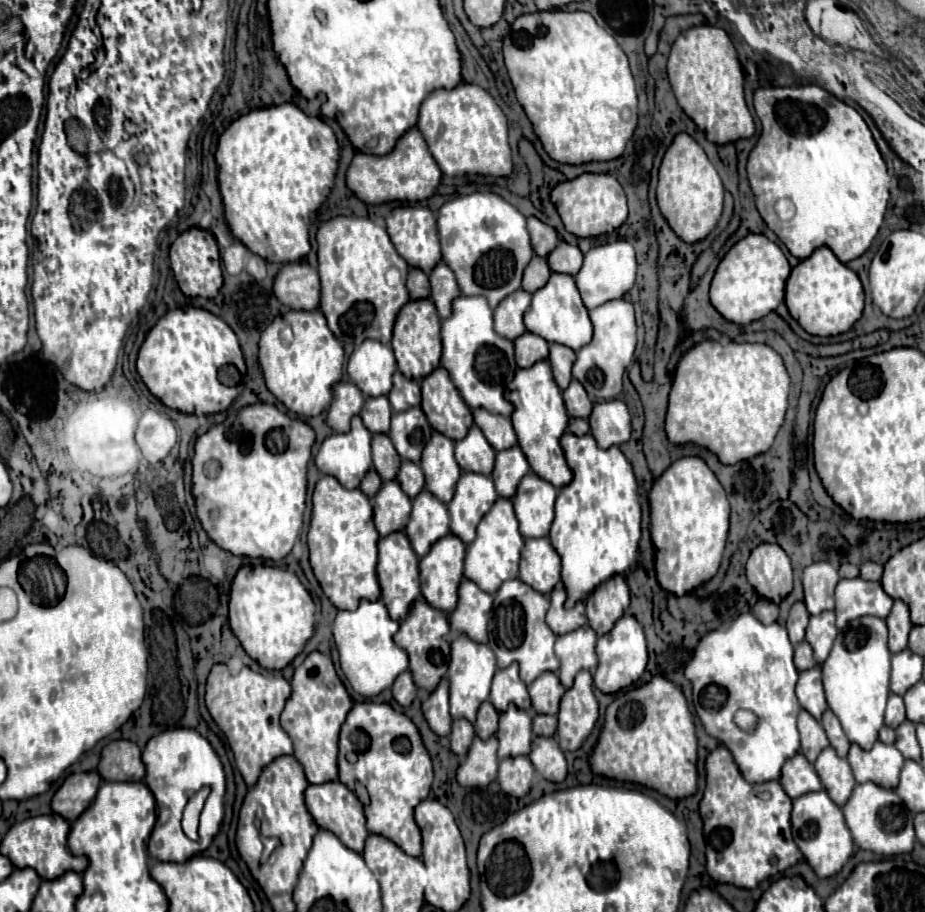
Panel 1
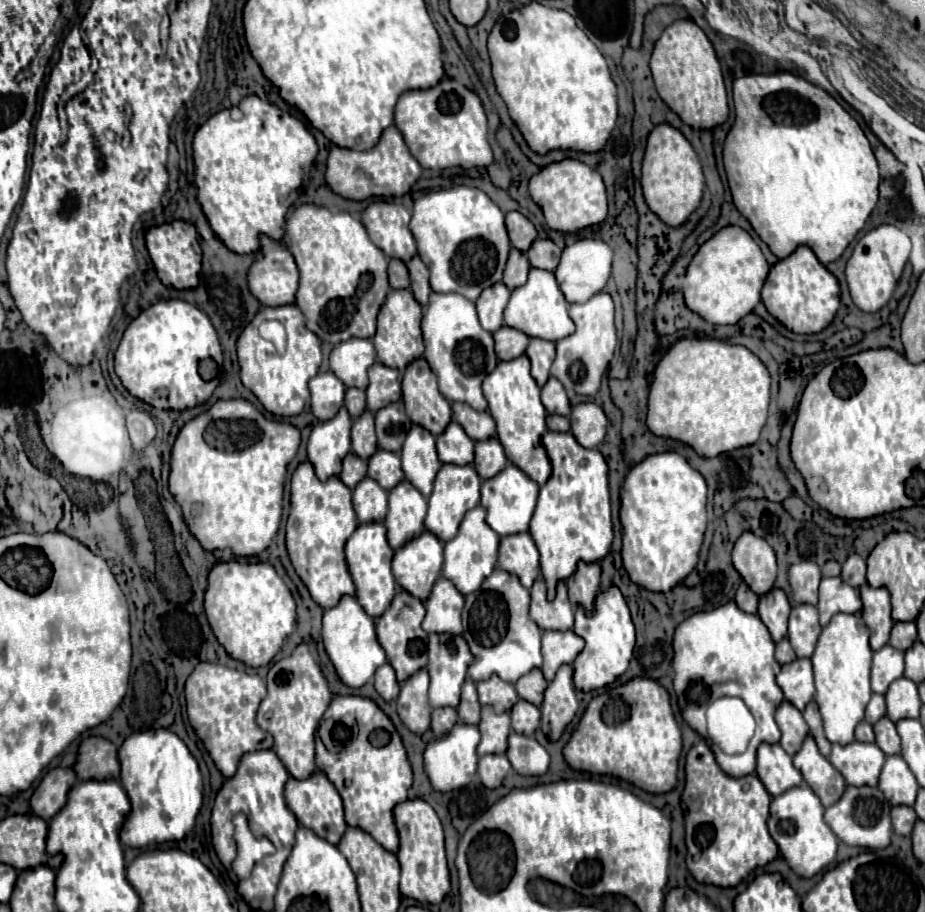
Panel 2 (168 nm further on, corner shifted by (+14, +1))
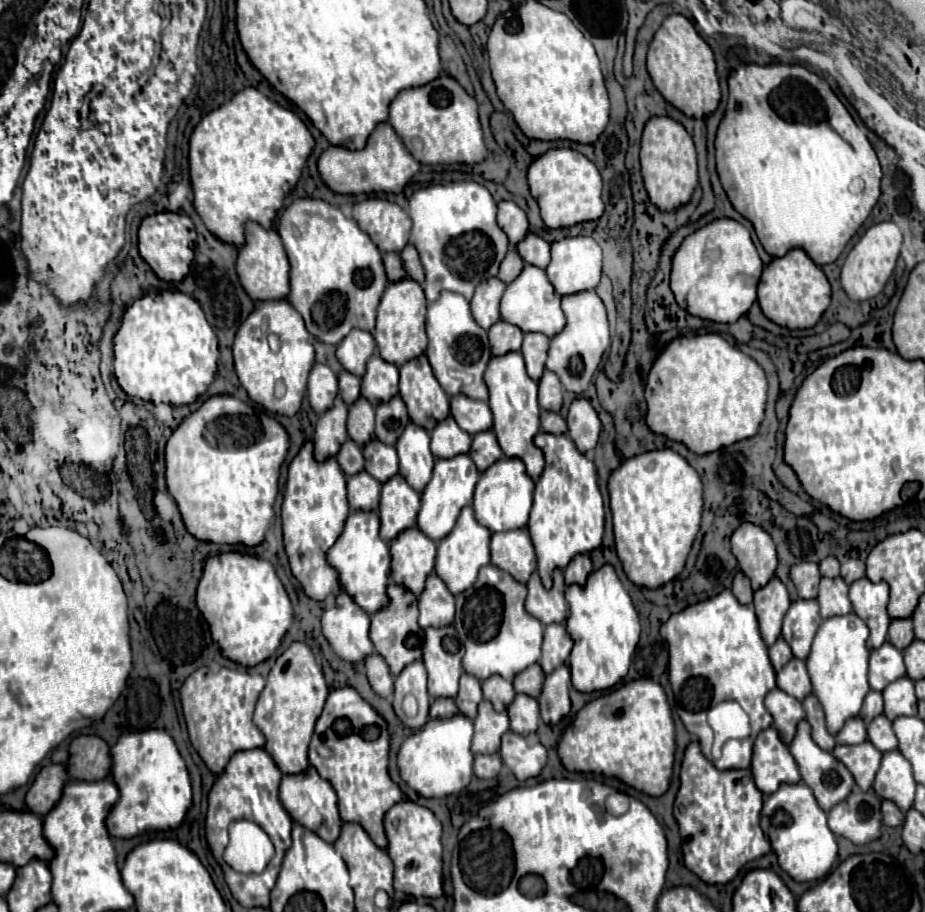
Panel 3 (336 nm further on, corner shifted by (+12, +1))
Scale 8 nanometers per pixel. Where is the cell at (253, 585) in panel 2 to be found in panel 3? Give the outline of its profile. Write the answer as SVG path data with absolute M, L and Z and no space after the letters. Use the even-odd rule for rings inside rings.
M224 552L206 560L196 604L222 656L248 668L268 660L276 652L294 616L286 588L276 576L274 566L268 560L240 552Z

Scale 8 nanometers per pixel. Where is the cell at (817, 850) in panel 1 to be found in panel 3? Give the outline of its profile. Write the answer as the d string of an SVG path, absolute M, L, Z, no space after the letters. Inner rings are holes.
M784 784L780 786L778 792L770 794L768 800L764 802L762 808L762 830L764 834L768 834L770 844L778 856L778 864L782 866L782 870L786 870L796 882L810 882L810 880L818 880L822 876L826 876L838 856L838 844L836 844L836 836L828 826L828 814L818 806L812 790L804 784Z

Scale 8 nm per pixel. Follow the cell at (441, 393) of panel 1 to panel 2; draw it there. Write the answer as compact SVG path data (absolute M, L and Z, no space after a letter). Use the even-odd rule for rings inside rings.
M424 358L408 364L404 372L402 394L406 414L414 424L424 426L434 436L444 432L452 418L450 402L440 394L436 374Z

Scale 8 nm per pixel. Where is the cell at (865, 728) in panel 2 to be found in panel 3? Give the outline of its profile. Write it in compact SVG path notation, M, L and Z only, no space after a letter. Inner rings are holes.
M850 718L844 728L836 734L836 742L838 744L862 744L868 740L866 734L866 724L862 722L862 718Z

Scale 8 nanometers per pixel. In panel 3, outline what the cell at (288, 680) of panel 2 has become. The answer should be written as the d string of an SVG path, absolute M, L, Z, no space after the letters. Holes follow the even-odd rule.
M294 642L272 666L266 686L256 702L254 724L266 736L264 750L274 758L276 766L284 774L300 774L310 766L308 746L314 732L314 724L326 704L330 688L324 680L312 650L304 642Z

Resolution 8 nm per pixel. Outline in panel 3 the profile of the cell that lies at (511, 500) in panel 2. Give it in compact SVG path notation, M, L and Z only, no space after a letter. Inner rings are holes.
M500 458L486 472L480 474L480 480L476 484L474 490L476 520L490 532L524 528L532 506L532 494L534 494L534 482L526 474L524 464L518 458Z

